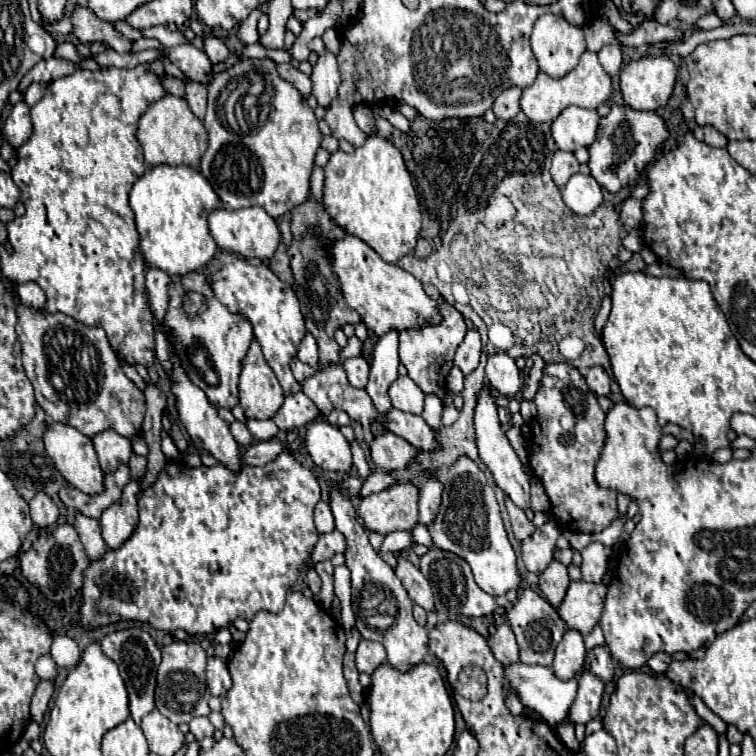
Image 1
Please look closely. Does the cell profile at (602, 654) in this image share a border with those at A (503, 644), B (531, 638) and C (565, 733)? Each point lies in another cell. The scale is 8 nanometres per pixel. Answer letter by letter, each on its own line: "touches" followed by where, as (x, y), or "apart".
A: apart
B: apart
C: apart

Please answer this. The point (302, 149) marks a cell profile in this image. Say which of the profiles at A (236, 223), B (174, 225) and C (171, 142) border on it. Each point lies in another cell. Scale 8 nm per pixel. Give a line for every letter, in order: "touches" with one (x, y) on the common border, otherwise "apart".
A: touches (252, 206)
B: touches (211, 186)
C: touches (207, 142)

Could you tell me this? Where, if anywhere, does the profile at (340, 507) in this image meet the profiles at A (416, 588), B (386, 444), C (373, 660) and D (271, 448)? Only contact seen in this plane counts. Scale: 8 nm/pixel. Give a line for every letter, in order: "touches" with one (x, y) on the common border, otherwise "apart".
A: touches (403, 586)
B: apart
C: touches (379, 642)
D: apart

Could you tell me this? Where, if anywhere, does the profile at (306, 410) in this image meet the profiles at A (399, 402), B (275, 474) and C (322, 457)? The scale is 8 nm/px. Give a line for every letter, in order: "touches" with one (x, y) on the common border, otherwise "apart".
A: apart
B: apart
C: touches (313, 421)

